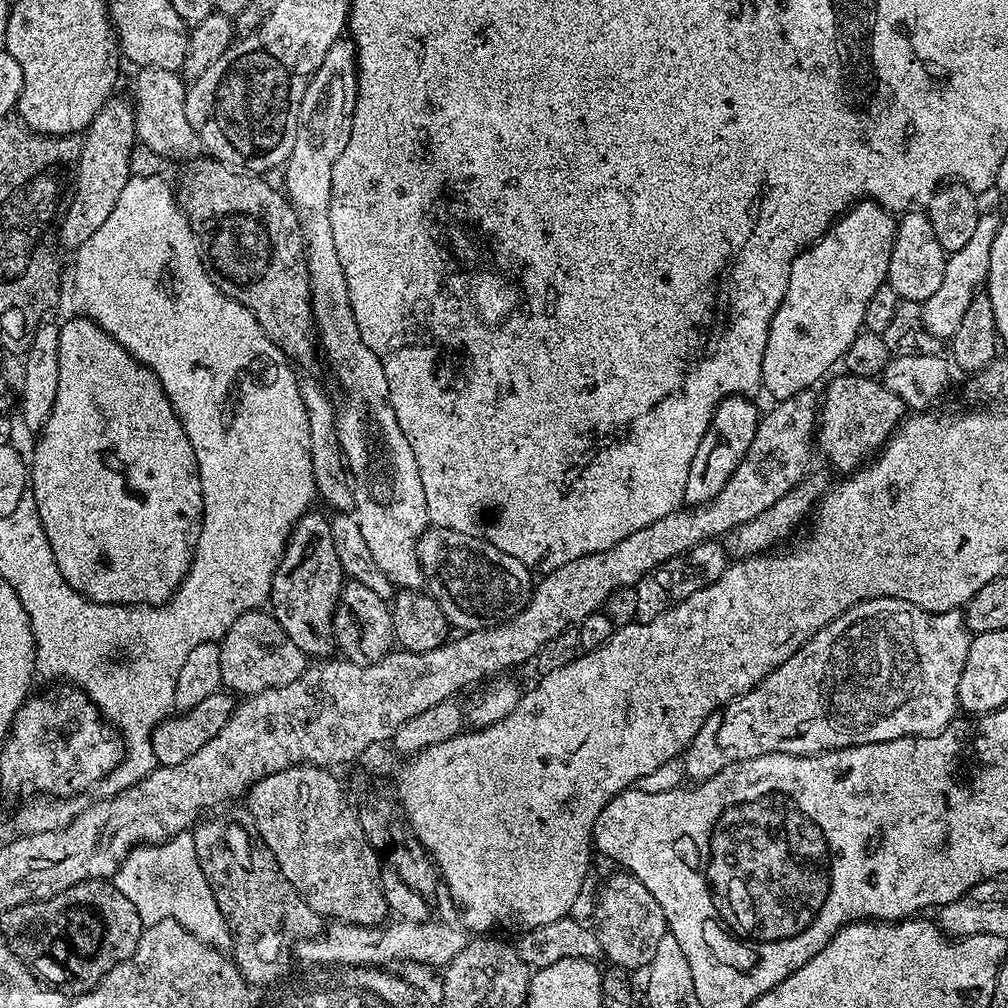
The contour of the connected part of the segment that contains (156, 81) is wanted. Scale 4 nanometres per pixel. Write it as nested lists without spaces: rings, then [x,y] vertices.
[[[144,66],[139,69],[136,81],[132,84],[132,92],[136,95],[136,139],[152,152],[160,156],[188,156],[196,148],[198,133],[190,126],[190,118],[186,118],[186,84],[173,69],[159,66]]]

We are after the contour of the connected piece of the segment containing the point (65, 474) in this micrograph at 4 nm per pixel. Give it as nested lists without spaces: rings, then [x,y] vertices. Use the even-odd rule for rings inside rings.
[[[77,314],[60,327],[60,381],[58,394],[54,398],[52,413],[43,432],[39,433],[36,444],[36,457],[30,460],[32,479],[30,490],[36,499],[40,521],[46,536],[55,552],[60,573],[66,578],[75,592],[82,592],[88,599],[99,604],[130,604],[133,606],[159,606],[167,603],[176,592],[180,591],[191,570],[204,529],[204,495],[200,481],[200,467],[196,465],[196,455],[190,446],[190,438],[184,433],[168,395],[160,385],[160,380],[118,343],[102,326]]]

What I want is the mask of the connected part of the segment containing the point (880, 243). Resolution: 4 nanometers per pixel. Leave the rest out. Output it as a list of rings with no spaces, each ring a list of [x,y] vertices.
[[[875,200],[852,205],[822,238],[805,247],[807,256],[818,256],[818,270],[834,270],[838,302],[874,302],[876,291],[885,287],[890,270],[890,254],[898,220]]]

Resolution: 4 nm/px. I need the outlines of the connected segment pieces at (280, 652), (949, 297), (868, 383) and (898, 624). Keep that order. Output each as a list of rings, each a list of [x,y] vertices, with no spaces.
[[[268,610],[246,612],[229,628],[219,641],[222,658],[223,687],[233,693],[255,694],[267,688],[286,686],[292,679],[292,643],[294,638],[282,630]]]
[[[985,211],[980,217],[978,227],[970,237],[966,246],[962,250],[951,253],[948,256],[946,274],[942,276],[942,282],[938,286],[935,294],[930,294],[930,298],[923,301],[924,323],[923,327],[934,336],[944,336],[951,338],[958,330],[962,318],[966,315],[966,310],[970,307],[970,302],[981,291],[982,285],[988,279],[988,267],[990,266],[990,248],[994,242],[994,234],[1000,225],[1000,216],[997,213]]]
[[[833,375],[827,381],[829,384],[824,396],[822,392],[822,409],[818,420],[818,448],[819,451],[821,448],[838,467],[848,468],[844,470],[855,470],[869,458],[875,457],[887,444],[892,433],[900,427],[906,416],[906,411],[904,412],[906,403],[902,397],[896,392],[890,391],[879,379],[871,376],[843,375]]]
[[[873,596],[871,600],[862,600],[855,604],[852,608],[848,608],[838,618],[834,618],[834,622],[830,622],[822,630],[818,630],[818,634],[814,634],[814,638],[810,638],[799,650],[797,650],[790,658],[786,658],[786,662],[782,662],[774,669],[771,674],[761,682],[754,685],[748,692],[742,696],[737,696],[735,700],[729,700],[723,709],[724,717],[722,718],[722,730],[719,731],[718,740],[724,747],[724,751],[738,757],[741,760],[746,758],[754,758],[762,754],[770,754],[771,752],[785,752],[786,754],[794,754],[795,756],[816,756],[819,752],[832,752],[836,748],[853,748],[854,746],[862,746],[863,744],[873,744],[874,742],[886,742],[894,738],[902,738],[903,736],[926,736],[940,732],[943,728],[947,728],[953,720],[958,716],[959,705],[959,679],[962,678],[963,667],[966,666],[967,652],[972,644],[973,633],[968,631],[968,624],[964,620],[963,611],[954,612],[927,612],[925,608],[920,608],[916,604],[911,604],[908,600],[901,600],[899,596]]]

